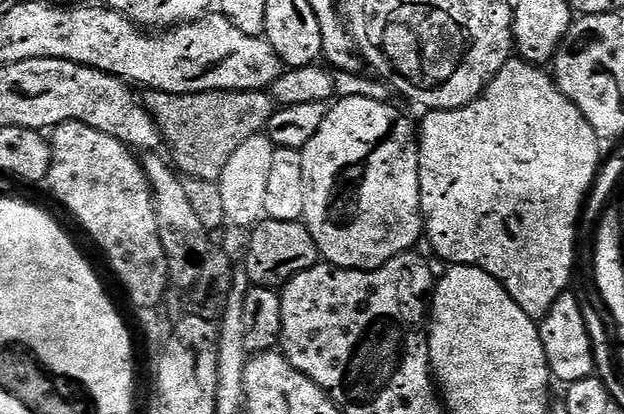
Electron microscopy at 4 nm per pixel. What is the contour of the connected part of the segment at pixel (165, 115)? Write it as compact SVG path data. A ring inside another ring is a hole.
M151 91L146 96L147 111L159 126L165 149L171 152L170 164L184 178L211 183L218 182L229 159L248 139L266 130L277 108L267 91L213 91L189 95Z

